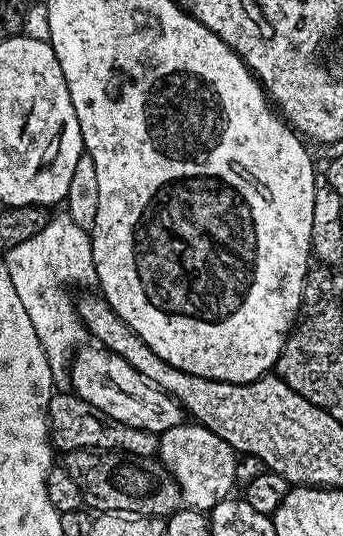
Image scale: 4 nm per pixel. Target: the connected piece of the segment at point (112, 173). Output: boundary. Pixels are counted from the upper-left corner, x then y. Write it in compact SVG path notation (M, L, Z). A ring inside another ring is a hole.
M197 20L194 24L50 24L48 41L52 44L59 66L63 70L63 78L67 82L67 90L71 94L71 102L75 106L77 115L77 131L84 151L95 162L95 174L99 181L99 214L95 214L95 226L91 230L93 241L93 265L97 271L96 283L101 284L100 295L123 318L123 322L131 328L134 334L143 340L163 362L167 362L175 370L183 370L187 374L195 374L199 378L231 382L232 384L246 384L258 380L260 376L274 371L279 354L285 345L285 339L295 327L298 319L297 311L302 311L301 295L305 289L305 276L311 267L311 214L315 210L315 190L319 183L319 176L313 173L313 160L307 149L301 145L302 137L274 109L261 81L249 71L245 61L217 37L207 26Z

